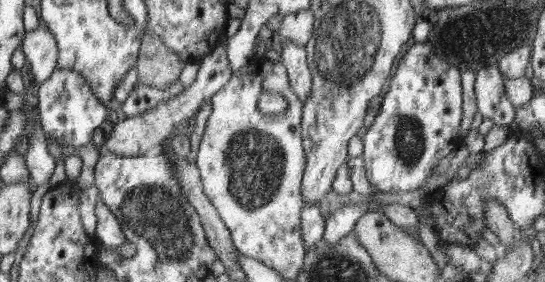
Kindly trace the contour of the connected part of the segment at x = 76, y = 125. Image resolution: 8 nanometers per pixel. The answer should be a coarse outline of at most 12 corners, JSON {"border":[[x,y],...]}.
{"border":[[55,69],[37,90],[44,132],[83,146],[107,107],[83,75]]}

